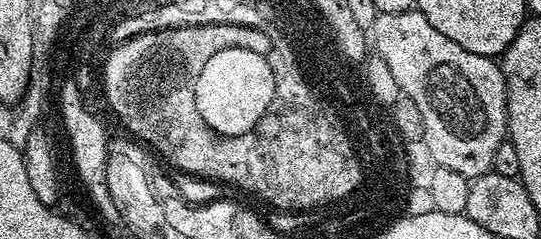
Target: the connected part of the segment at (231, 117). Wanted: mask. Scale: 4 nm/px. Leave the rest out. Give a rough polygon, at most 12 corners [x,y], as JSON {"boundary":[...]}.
{"boundary":[[219,51],[193,98],[213,132],[257,128],[274,95],[268,56]]}

